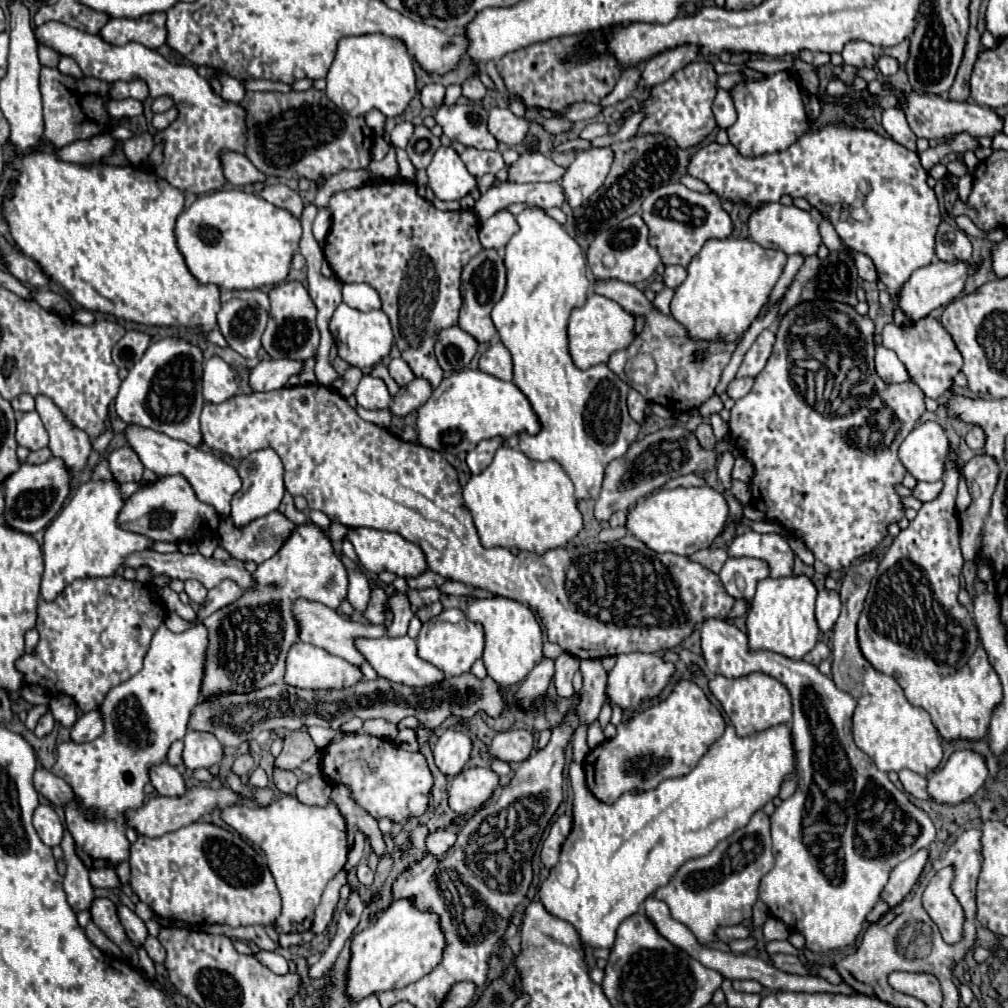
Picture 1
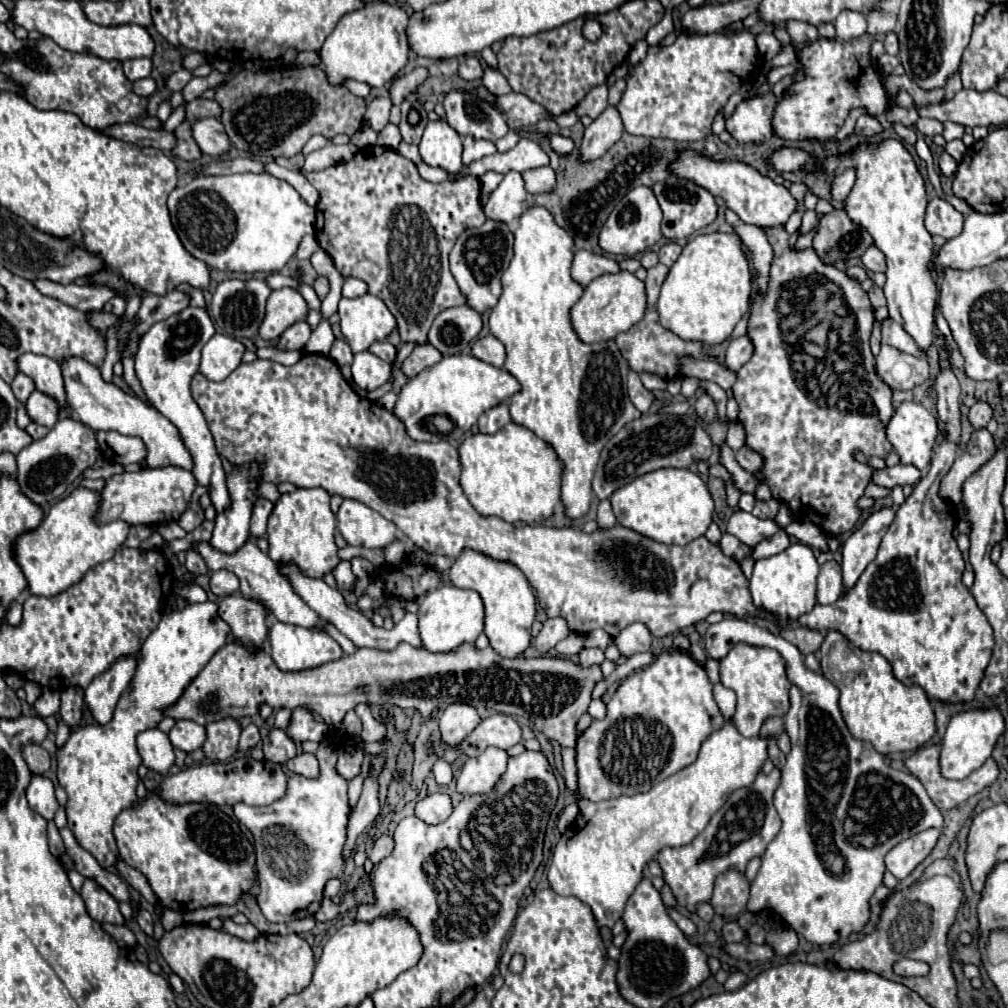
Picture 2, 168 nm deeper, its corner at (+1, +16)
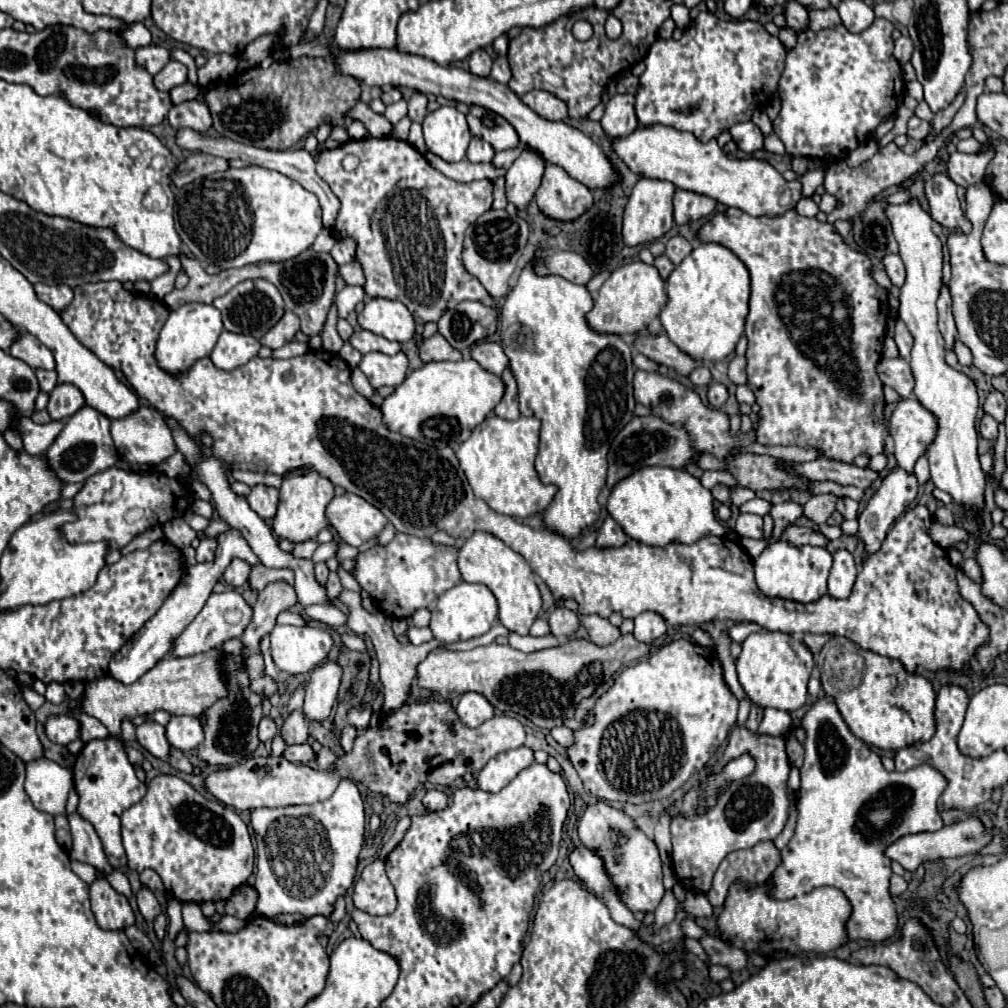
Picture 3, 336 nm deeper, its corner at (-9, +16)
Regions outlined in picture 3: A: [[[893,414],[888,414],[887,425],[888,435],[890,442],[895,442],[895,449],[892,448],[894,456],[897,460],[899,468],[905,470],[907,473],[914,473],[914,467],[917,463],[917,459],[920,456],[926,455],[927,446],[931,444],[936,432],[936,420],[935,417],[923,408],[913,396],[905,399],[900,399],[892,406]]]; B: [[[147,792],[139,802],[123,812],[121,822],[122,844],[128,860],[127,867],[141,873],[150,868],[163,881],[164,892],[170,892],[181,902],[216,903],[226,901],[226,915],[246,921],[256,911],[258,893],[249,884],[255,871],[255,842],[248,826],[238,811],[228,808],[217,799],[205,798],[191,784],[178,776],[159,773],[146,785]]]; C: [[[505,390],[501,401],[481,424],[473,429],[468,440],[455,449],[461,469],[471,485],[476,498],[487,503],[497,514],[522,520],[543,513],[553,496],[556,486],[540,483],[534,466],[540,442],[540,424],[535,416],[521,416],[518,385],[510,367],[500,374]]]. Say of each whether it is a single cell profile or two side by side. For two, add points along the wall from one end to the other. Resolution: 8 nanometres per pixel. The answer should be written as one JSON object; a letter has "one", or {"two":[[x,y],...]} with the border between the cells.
{"A":"one","B":{"two":[[247,883],[242,883],[226,901]]},"C":{"two":[[493,414],[507,419],[515,419],[521,416]]}}

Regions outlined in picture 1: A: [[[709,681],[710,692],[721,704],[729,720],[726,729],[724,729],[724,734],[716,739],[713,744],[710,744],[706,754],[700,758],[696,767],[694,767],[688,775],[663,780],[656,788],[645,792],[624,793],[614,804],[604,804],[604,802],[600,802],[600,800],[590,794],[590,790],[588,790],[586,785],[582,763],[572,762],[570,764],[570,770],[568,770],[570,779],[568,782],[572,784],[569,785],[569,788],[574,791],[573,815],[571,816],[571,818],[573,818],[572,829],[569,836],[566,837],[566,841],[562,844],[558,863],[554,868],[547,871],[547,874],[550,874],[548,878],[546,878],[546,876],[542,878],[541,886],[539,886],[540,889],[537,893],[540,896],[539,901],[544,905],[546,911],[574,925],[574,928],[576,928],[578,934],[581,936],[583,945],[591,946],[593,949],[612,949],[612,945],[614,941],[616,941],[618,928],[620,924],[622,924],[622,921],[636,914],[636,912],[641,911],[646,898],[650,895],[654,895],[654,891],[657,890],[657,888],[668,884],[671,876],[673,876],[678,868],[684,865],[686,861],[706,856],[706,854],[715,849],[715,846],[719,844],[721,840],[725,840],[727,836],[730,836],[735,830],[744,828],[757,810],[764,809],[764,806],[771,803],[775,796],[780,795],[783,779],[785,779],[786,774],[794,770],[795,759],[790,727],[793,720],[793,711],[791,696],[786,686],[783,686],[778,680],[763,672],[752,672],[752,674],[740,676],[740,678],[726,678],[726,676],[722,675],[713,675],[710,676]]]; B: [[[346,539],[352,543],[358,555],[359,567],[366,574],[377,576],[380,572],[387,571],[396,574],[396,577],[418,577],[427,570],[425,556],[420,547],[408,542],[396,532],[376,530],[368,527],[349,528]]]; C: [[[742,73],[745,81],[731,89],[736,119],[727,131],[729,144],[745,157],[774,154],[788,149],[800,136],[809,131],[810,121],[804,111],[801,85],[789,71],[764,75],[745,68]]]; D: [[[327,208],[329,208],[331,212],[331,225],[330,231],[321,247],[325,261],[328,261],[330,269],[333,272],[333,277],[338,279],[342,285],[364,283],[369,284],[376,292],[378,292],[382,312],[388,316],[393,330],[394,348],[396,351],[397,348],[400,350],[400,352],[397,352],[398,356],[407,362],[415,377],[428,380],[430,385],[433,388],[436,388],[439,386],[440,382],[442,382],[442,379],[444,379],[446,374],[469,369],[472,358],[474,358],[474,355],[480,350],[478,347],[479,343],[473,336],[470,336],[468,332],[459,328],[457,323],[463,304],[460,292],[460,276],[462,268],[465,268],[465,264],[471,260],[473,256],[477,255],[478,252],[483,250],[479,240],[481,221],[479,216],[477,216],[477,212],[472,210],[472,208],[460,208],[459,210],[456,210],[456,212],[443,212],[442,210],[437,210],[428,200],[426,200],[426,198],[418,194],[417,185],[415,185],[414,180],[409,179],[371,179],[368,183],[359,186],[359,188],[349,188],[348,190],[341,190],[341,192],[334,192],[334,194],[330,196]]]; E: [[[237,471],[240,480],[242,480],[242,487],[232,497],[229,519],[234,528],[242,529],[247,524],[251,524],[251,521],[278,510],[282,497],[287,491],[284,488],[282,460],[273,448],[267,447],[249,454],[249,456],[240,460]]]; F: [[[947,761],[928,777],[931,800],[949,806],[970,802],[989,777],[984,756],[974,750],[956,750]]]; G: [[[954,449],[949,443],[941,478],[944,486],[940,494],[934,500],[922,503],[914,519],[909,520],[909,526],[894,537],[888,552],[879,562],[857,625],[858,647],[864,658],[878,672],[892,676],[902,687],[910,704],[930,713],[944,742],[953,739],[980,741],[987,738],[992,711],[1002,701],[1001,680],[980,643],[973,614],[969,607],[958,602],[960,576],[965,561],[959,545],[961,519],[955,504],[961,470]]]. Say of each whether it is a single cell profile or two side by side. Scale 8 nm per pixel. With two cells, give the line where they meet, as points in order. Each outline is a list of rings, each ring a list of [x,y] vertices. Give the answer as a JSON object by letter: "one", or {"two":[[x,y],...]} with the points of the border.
{"A":{"two":[[728,722],[740,736],[773,725],[789,726]]},"B":"one","C":"one","D":{"two":[[456,325],[445,327],[436,336],[434,341],[434,355],[437,364],[446,373]]},"E":"one","F":"one","G":"one"}

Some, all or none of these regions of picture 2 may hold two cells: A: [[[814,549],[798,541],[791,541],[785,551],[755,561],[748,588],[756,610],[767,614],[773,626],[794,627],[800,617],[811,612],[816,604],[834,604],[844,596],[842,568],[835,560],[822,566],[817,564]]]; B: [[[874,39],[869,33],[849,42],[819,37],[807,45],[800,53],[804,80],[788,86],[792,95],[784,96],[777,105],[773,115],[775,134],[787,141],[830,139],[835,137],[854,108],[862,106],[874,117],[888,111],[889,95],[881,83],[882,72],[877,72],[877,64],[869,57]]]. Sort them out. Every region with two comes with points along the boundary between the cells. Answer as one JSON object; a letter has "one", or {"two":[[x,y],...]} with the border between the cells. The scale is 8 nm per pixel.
{"A":{"two":[[820,566],[815,580],[815,599],[818,603]]},"B":"one"}

